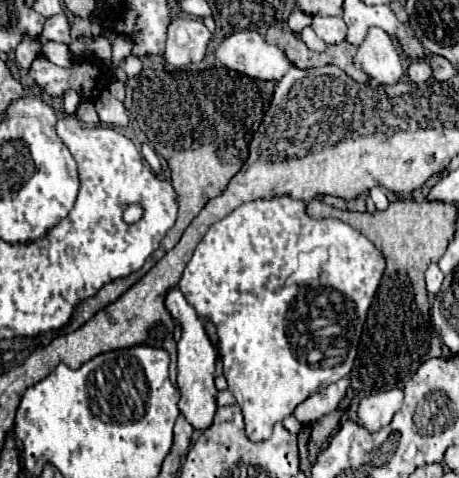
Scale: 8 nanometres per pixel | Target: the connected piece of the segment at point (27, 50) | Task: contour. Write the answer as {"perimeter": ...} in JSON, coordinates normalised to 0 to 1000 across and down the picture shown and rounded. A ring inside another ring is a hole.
{"perimeter":[[[48,86],[44,98],[35,103],[35,132],[48,140],[48,144],[65,144],[70,128],[78,123],[83,107],[87,107],[87,86]]]}

